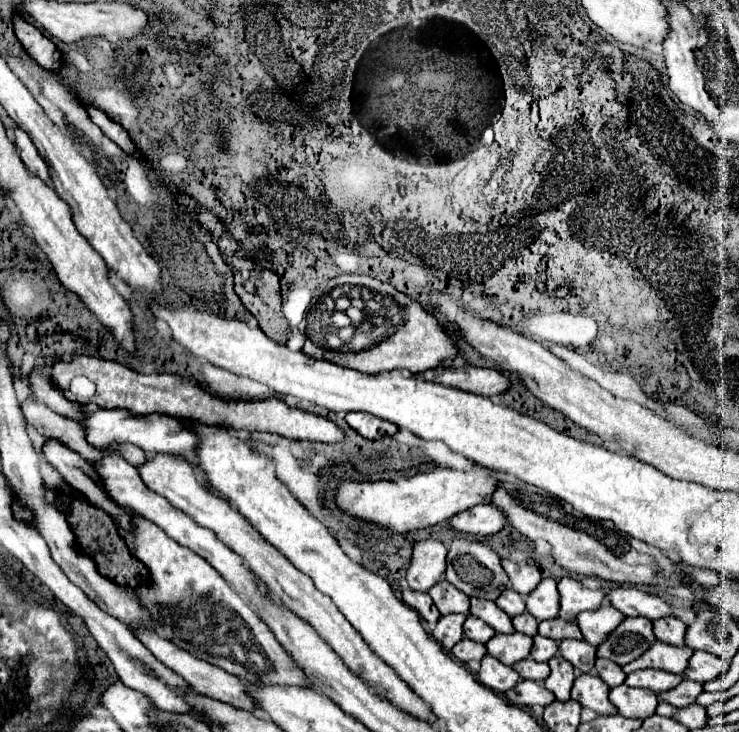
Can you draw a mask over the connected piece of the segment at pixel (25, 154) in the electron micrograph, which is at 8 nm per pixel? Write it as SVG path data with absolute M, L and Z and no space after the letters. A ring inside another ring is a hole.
M16 128L14 136L16 136L16 146L20 148L20 160L26 164L26 168L28 168L34 176L40 176L46 184L50 184L48 166L44 164L44 160L42 160L40 154L36 152L36 146L34 146L32 140L28 138L28 134L22 132L20 128Z

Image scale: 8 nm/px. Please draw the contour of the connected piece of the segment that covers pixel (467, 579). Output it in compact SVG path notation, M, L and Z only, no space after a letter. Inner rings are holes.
M454 538L448 556L446 556L446 580L462 590L466 596L476 596L476 598L486 598L486 600L496 600L500 592L508 586L508 574L500 566L500 556L484 542L478 540L466 540L466 538Z

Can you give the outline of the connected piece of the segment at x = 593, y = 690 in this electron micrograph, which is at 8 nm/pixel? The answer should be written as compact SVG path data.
M582 674L574 680L572 686L572 700L580 702L584 708L594 710L596 714L616 714L618 710L612 706L608 700L608 684L604 684L598 676L594 674Z

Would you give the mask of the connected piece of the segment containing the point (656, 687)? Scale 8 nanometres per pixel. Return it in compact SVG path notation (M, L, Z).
M646 668L646 670L636 670L632 674L626 676L626 684L628 686L636 686L636 688L650 688L652 692L664 692L664 690L672 690L674 686L678 686L682 682L682 676L676 676L672 672L660 672L656 668Z

